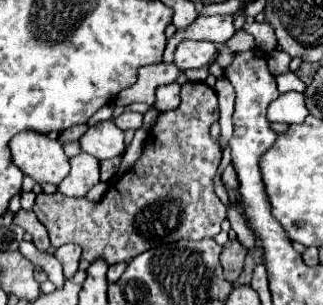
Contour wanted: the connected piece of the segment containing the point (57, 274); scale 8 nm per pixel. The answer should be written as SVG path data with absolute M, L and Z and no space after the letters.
M23 241L19 251L23 251L23 255L39 269L43 269L49 277L49 281L53 281L57 288L61 288L64 284L65 277L63 275L63 268L61 263L51 255L51 253L45 253L45 251L37 251L37 247L33 243L27 243Z

